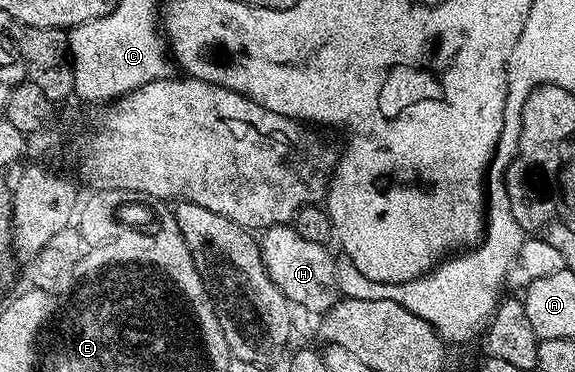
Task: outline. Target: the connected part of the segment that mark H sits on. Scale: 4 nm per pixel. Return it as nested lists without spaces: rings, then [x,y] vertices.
[[[292,225],[265,227],[258,242],[266,273],[274,281],[274,285],[282,289],[289,304],[301,303],[308,311],[323,313],[330,310],[337,299],[341,298],[336,276],[338,263],[337,260],[332,260],[329,248],[325,244],[306,241],[306,237],[301,237]]]

